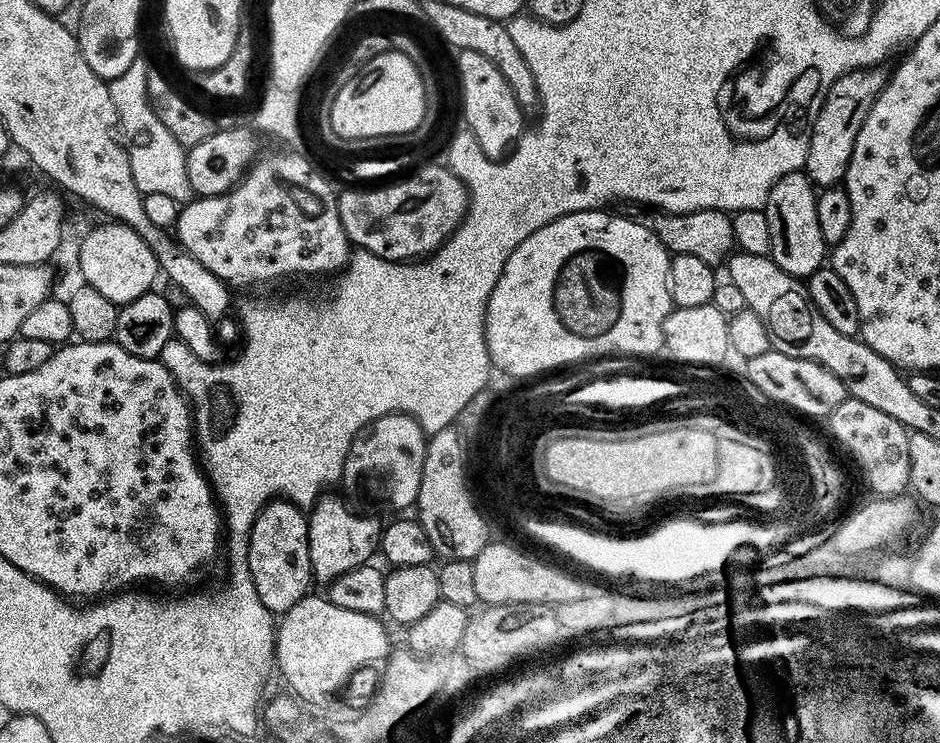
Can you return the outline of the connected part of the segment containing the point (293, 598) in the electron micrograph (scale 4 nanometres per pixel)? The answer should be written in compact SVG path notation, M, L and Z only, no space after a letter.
M283 498L269 501L251 528L248 539L248 565L258 598L275 615L283 615L309 593L313 571L307 546L307 517L303 509Z

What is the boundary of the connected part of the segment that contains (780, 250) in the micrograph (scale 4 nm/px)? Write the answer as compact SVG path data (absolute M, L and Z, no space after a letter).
M803 171L791 172L774 182L762 209L770 226L770 257L786 274L797 278L810 277L826 264L826 245L818 227L817 195Z

